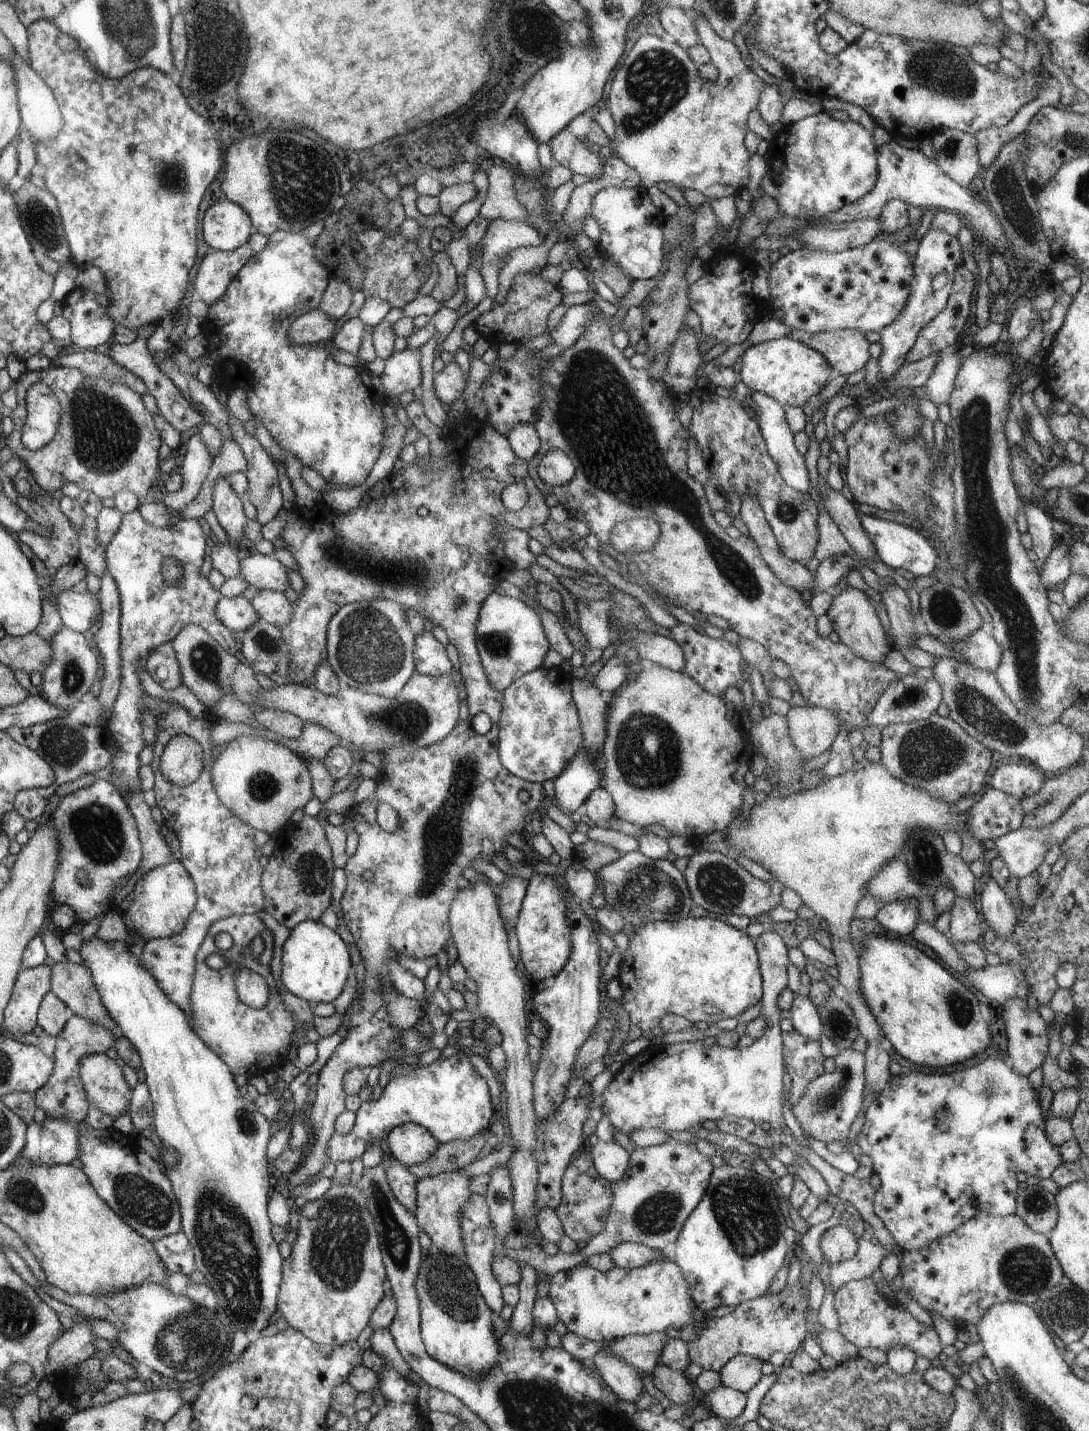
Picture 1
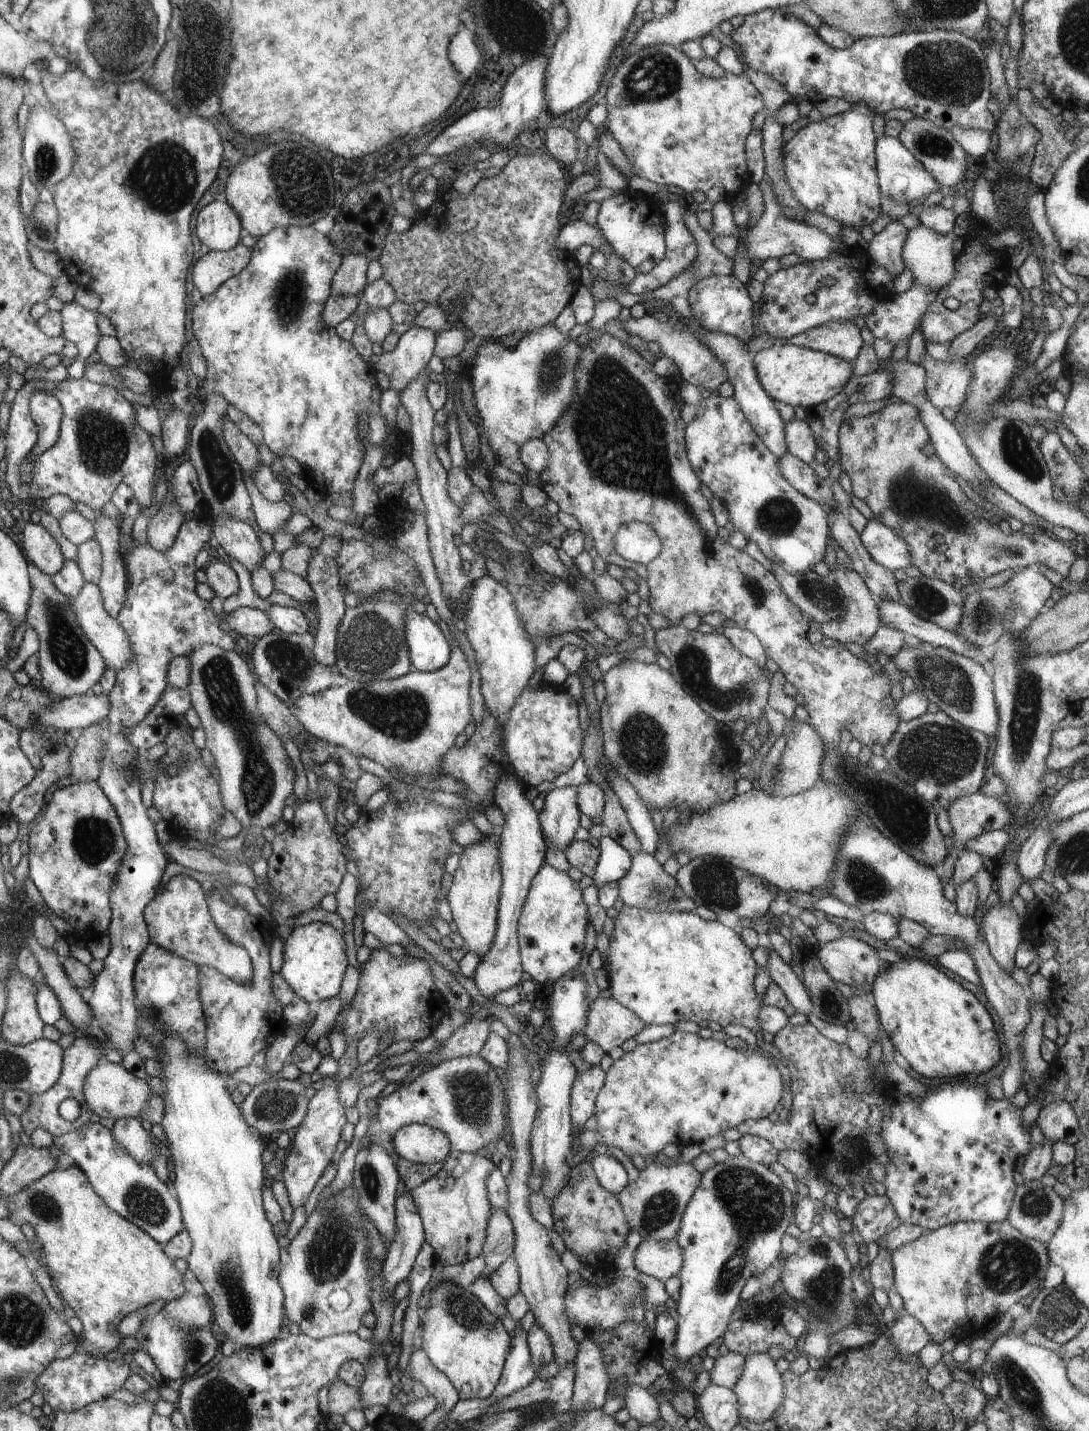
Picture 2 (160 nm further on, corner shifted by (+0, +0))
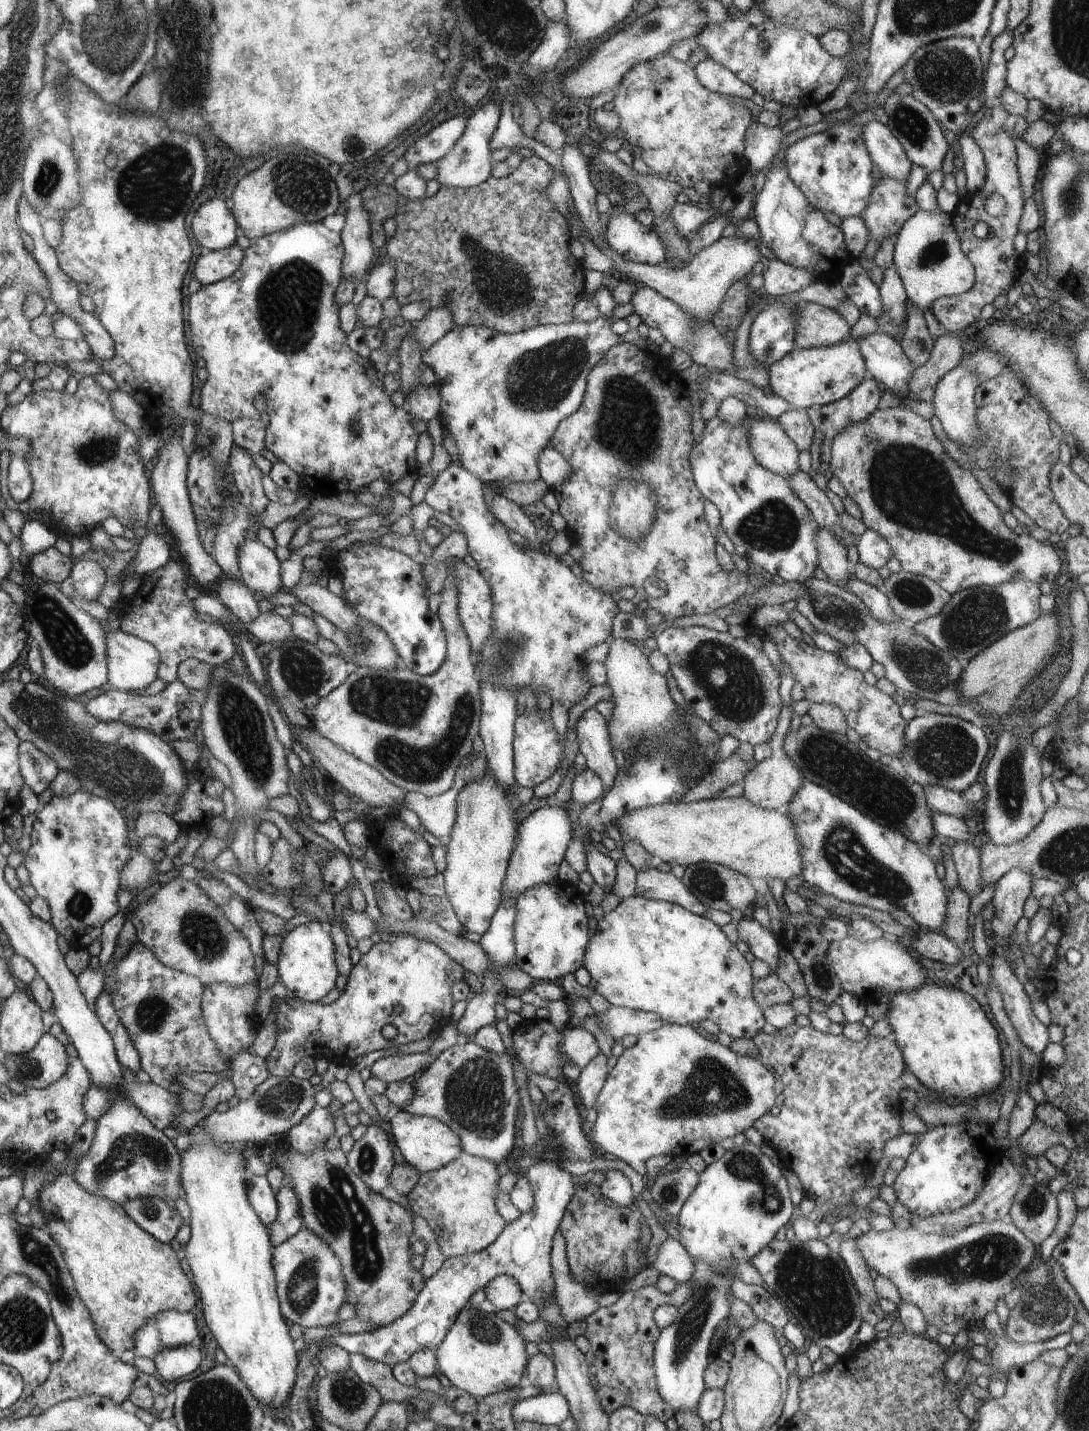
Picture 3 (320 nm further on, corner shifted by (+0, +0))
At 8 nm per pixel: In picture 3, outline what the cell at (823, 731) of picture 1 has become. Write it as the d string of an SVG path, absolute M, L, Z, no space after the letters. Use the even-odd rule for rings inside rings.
M786 752L780 757L771 756L757 763L752 770L745 775L744 778L744 798L760 808L769 810L785 809L792 800L792 796L802 790L802 784L806 780L802 770L794 762Z

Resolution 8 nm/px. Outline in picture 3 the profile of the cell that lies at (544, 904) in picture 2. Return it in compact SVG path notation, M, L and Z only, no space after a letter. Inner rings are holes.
M562 881L554 884L536 884L526 888L516 900L516 918L514 924L514 944L516 944L516 963L520 970L532 980L554 982L567 974L576 973L583 966L584 954L588 948L589 918L586 916L585 902L587 895L580 891L579 886Z

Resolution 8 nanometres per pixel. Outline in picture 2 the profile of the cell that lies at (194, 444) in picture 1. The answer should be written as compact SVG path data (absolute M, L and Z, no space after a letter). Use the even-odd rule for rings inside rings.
M170 499L161 503L161 508L148 524L147 540L156 549L166 552L176 539L176 534L186 520L186 514L180 510L176 500Z

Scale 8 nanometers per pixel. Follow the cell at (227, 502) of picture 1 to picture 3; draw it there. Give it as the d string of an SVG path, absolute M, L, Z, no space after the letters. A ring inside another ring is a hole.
M244 540L242 546L240 546L240 552L238 552L238 566L240 566L240 572L242 572L242 581L258 597L262 594L274 596L276 592L280 592L283 585L282 580L280 580L280 562L278 562L276 554L272 550L268 550L264 544Z

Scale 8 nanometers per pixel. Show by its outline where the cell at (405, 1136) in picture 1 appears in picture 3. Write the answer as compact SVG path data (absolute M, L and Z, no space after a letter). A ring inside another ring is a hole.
M393 1112L388 1121L394 1137L393 1144L398 1146L404 1161L418 1171L426 1173L445 1168L451 1164L464 1151L461 1148L461 1138L448 1125L430 1116L414 1116L408 1112Z

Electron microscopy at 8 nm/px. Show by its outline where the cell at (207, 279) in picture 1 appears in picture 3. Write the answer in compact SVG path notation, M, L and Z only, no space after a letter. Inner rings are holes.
M236 244L218 251L204 251L194 264L194 278L204 286L221 282L234 275L244 259L242 248Z

